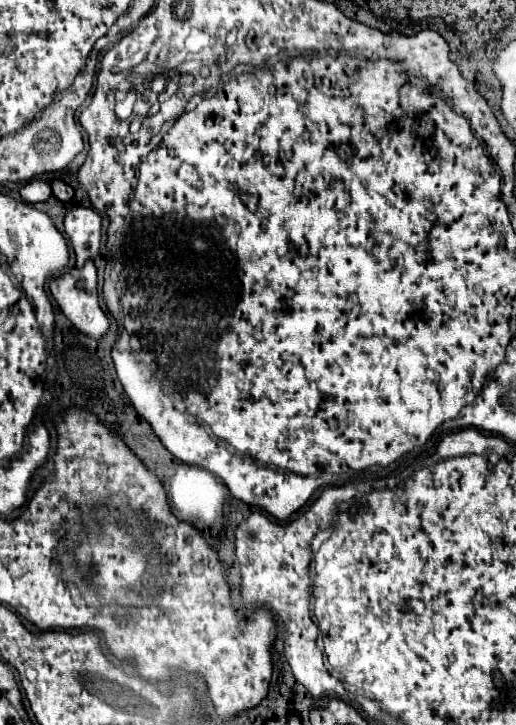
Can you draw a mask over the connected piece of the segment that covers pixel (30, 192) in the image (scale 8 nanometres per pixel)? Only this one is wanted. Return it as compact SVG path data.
M31 180L21 188L21 198L29 204L37 204L37 202L45 202L53 196L49 182L43 180Z

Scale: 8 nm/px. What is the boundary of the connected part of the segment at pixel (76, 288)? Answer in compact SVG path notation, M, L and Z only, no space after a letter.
M87 262L81 270L73 268L71 272L63 274L61 278L51 280L49 288L51 288L51 294L57 302L57 306L61 308L61 312L73 322L73 326L81 334L85 334L93 340L101 340L109 332L109 318L99 306L99 282L97 282L97 268L93 262Z

